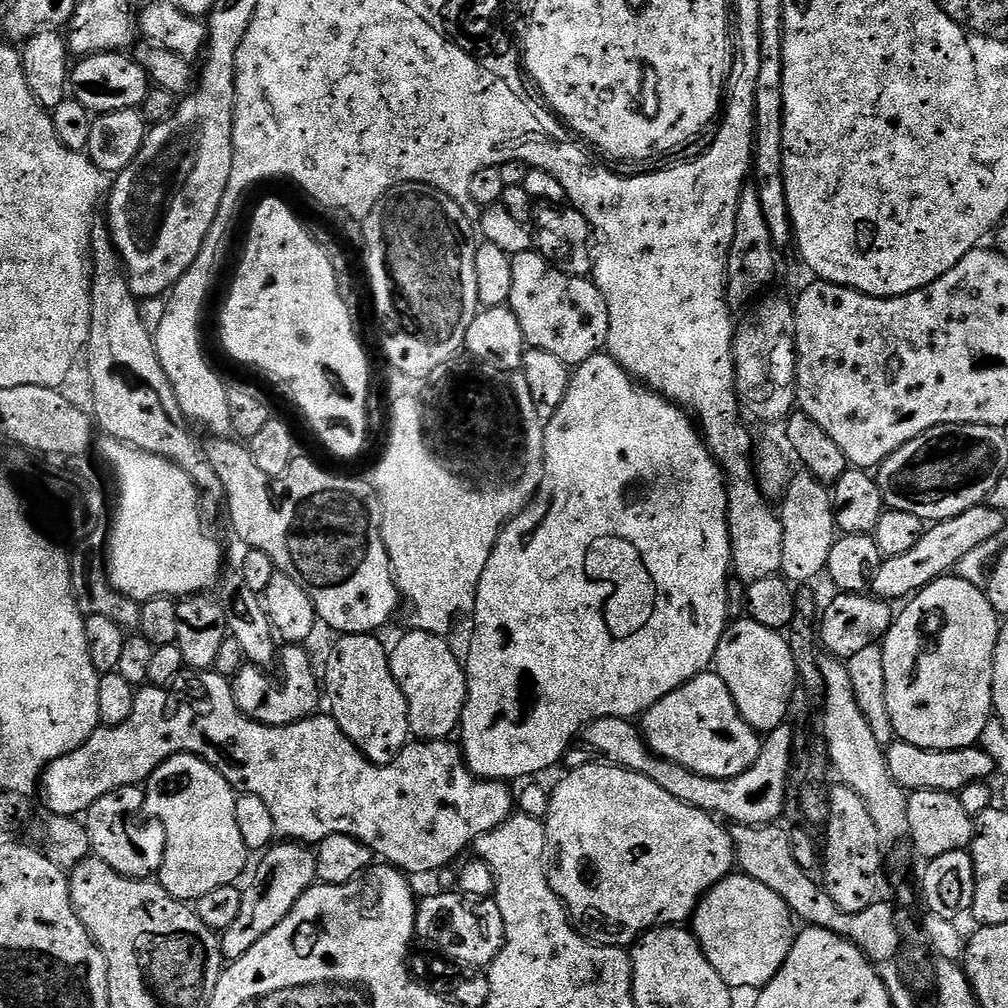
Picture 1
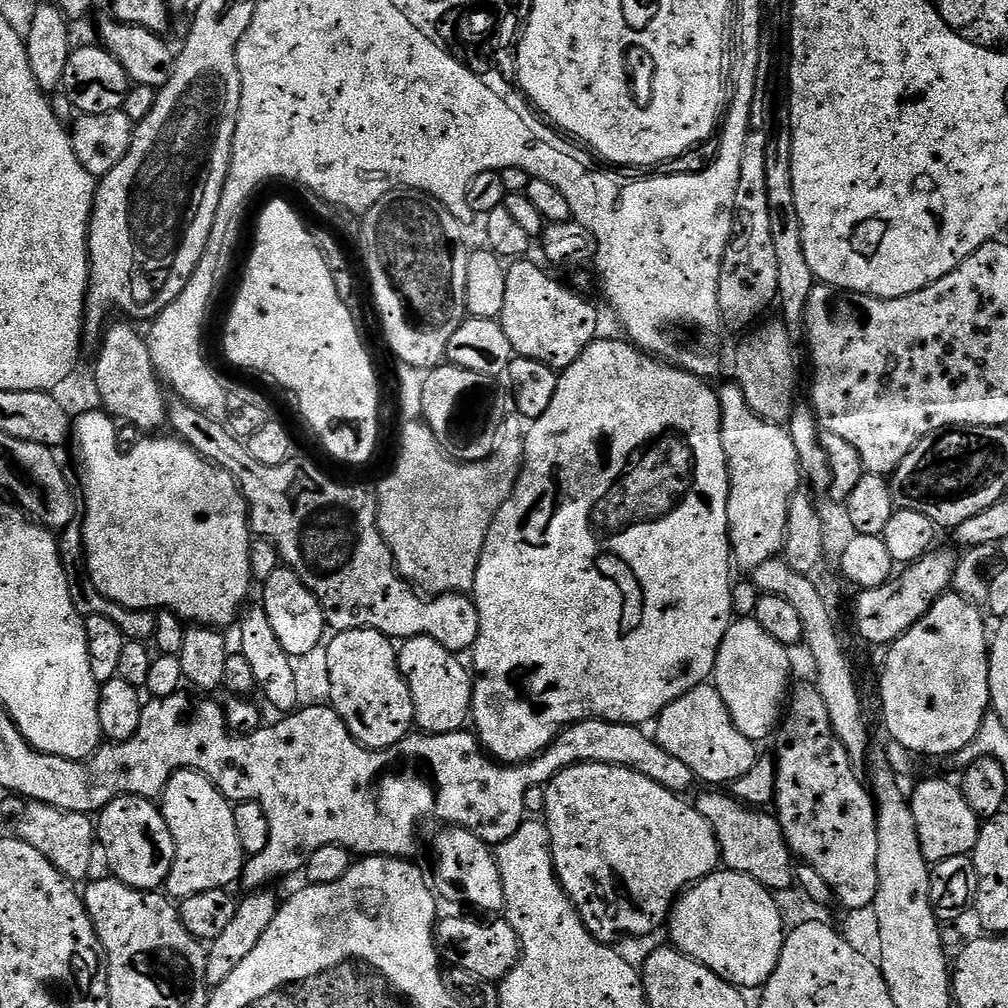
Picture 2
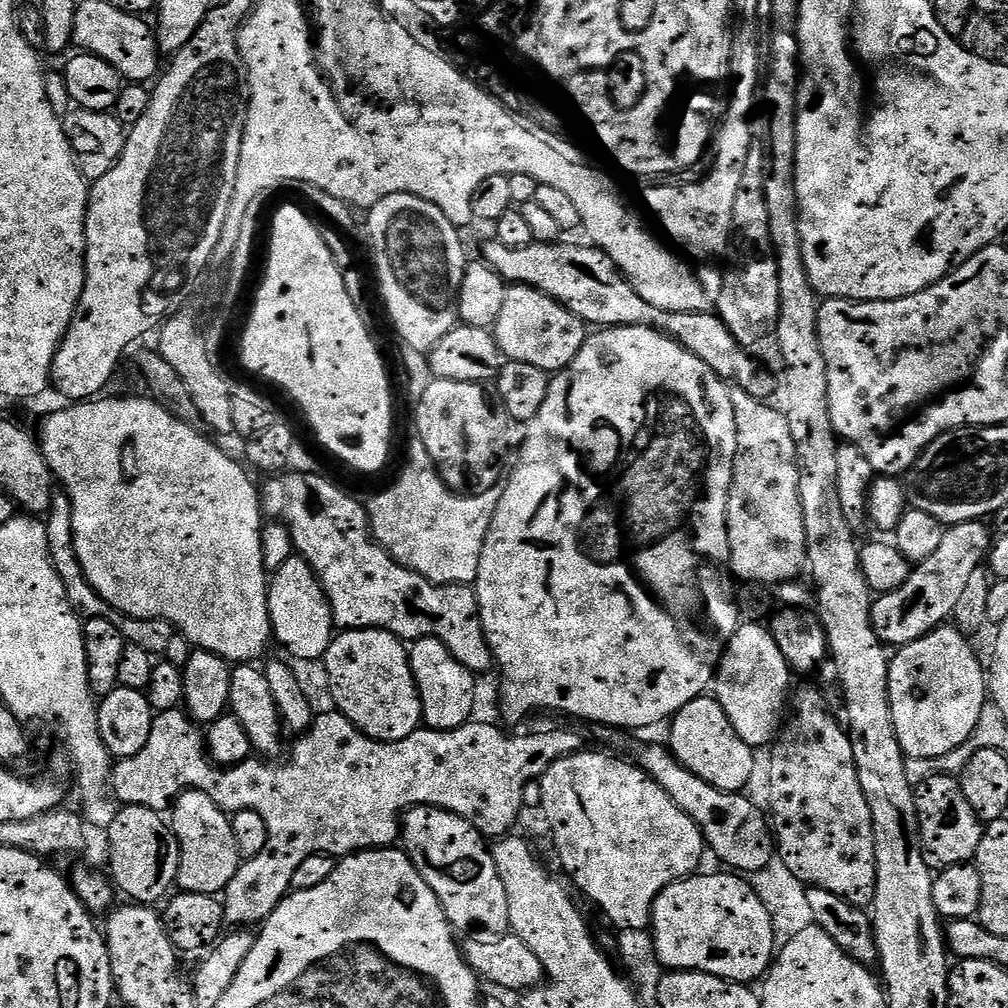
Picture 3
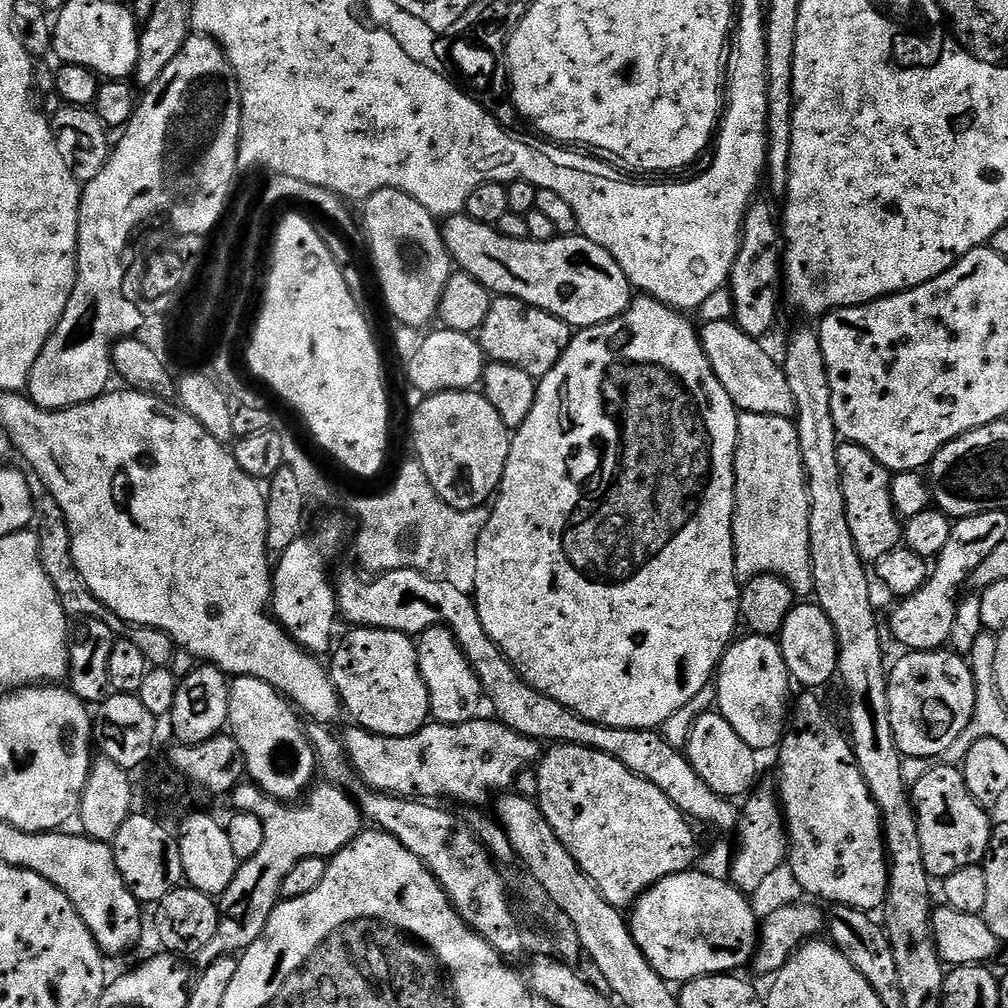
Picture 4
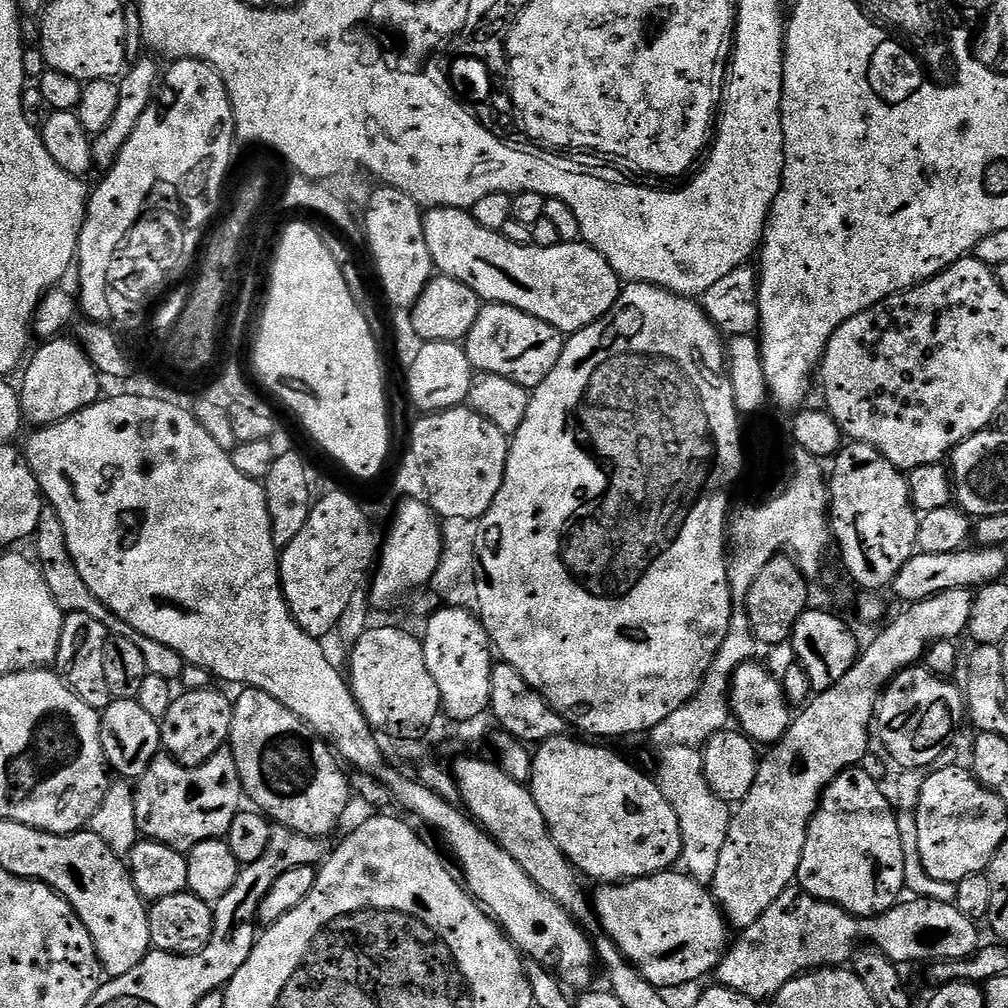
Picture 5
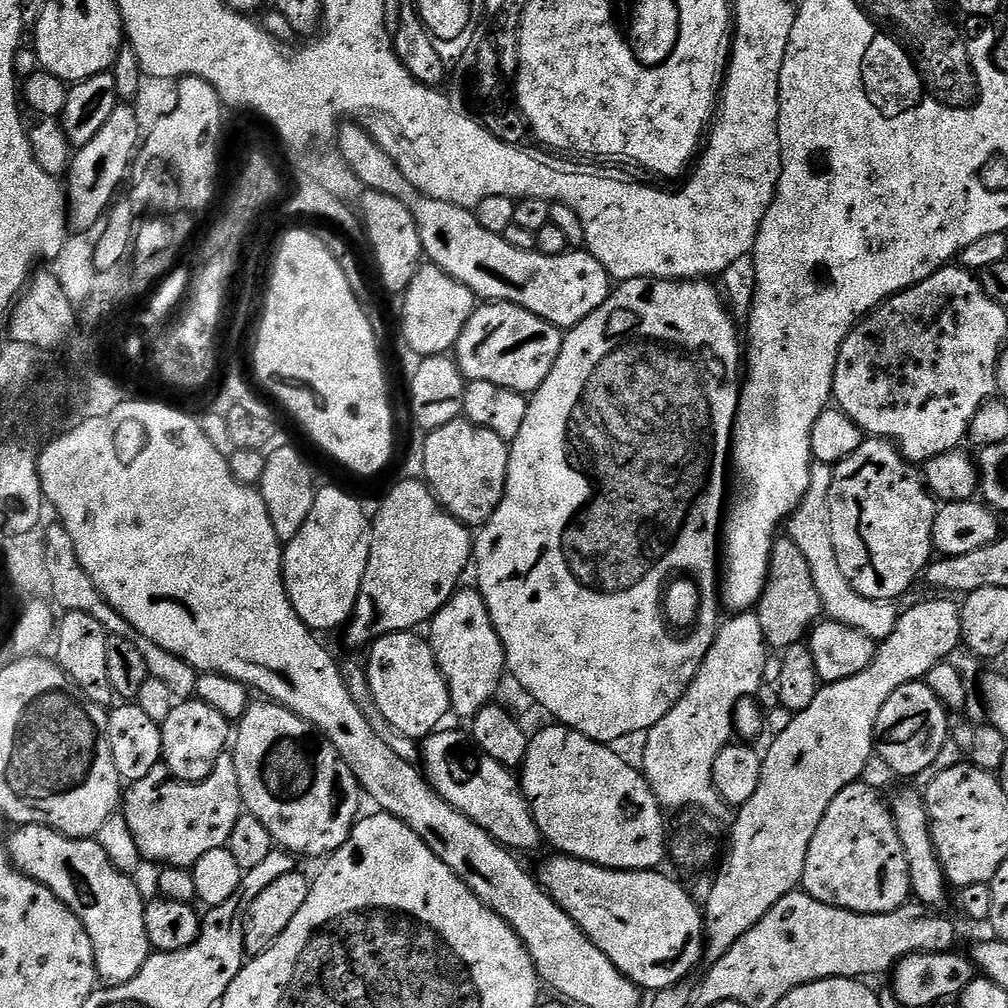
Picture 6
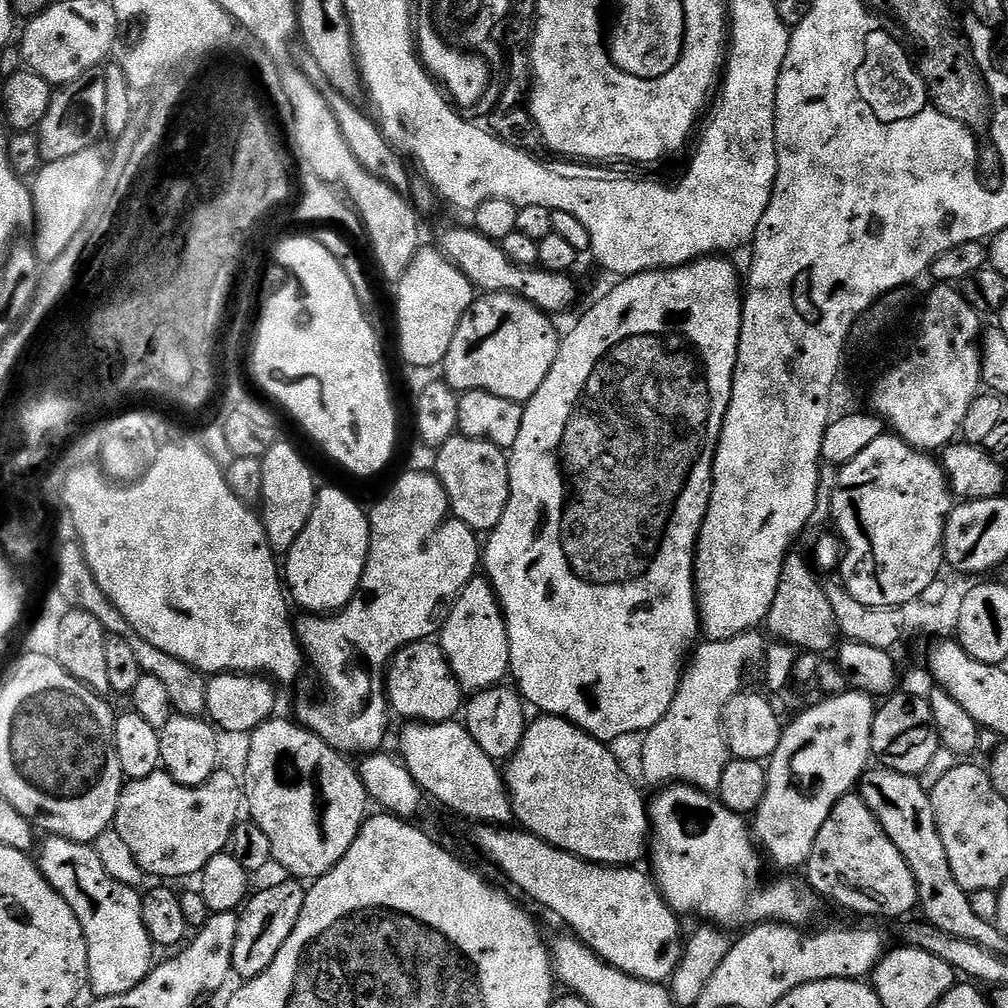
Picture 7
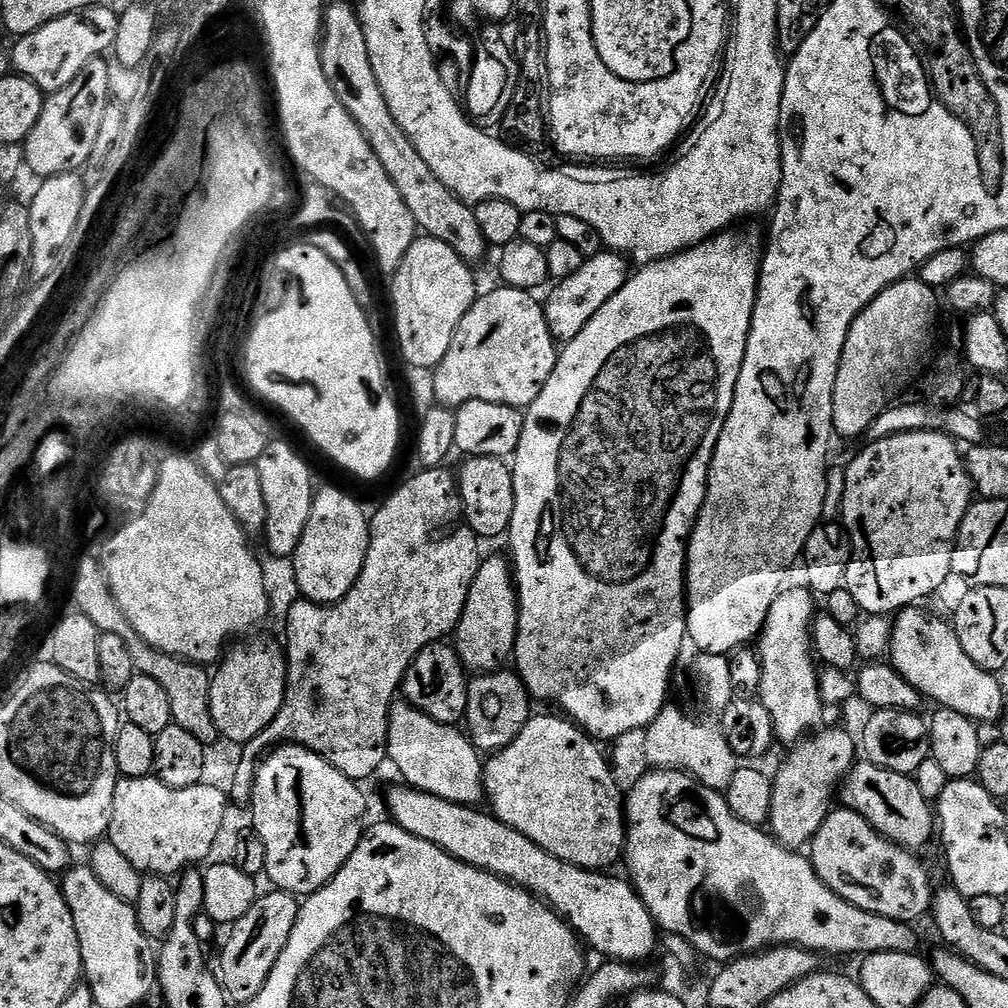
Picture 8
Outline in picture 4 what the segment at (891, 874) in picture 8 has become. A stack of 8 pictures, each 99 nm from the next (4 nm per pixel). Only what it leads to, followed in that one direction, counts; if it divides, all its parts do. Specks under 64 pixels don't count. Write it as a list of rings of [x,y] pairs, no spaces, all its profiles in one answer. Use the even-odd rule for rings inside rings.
[[[804,690],[799,694],[801,696],[797,700],[795,697],[794,703],[791,705],[790,723],[778,745],[778,753],[780,752],[780,792],[778,791],[778,799],[784,814],[784,823],[788,829],[787,867],[789,869],[792,867],[792,876],[796,879],[797,886],[802,891],[817,896],[817,898],[812,897],[817,901],[828,900],[829,905],[845,904],[851,908],[857,908],[859,912],[875,913],[875,908],[876,911],[883,909],[884,900],[888,896],[888,857],[884,851],[884,828],[880,824],[880,811],[862,778],[862,770],[858,766],[856,755],[852,753],[849,737],[843,731],[840,733],[836,729],[834,721],[828,720],[828,712],[824,709],[823,702],[816,697],[819,695],[815,691]]]

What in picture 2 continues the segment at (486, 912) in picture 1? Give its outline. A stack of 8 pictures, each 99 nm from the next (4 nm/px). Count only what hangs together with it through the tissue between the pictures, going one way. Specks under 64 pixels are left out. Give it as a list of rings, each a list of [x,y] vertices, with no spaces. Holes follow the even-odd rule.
[[[448,916],[437,919],[436,922],[436,946],[445,961],[449,960],[452,968],[470,970],[478,978],[499,982],[520,960],[520,939],[513,928],[508,925],[504,918],[480,918],[475,920],[472,916]]]

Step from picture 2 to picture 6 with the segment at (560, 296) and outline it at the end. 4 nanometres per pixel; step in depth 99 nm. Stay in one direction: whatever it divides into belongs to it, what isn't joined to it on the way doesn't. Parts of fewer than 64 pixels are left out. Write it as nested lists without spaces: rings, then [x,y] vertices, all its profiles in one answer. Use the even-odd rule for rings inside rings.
[[[484,302],[472,313],[454,349],[465,381],[494,382],[506,390],[531,394],[546,382],[564,345],[561,329],[524,309],[505,302]]]

